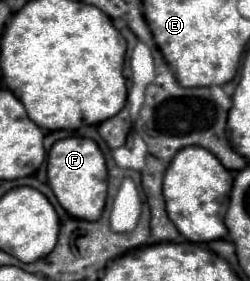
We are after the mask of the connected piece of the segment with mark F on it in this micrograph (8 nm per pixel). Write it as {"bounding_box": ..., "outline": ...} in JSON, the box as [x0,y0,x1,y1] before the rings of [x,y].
{"bounding_box":[47,137,107,221],"outline":[[[67,137],[57,141],[47,157],[47,179],[55,197],[69,215],[85,221],[101,217],[107,193],[107,167],[103,153],[93,139]]]}

